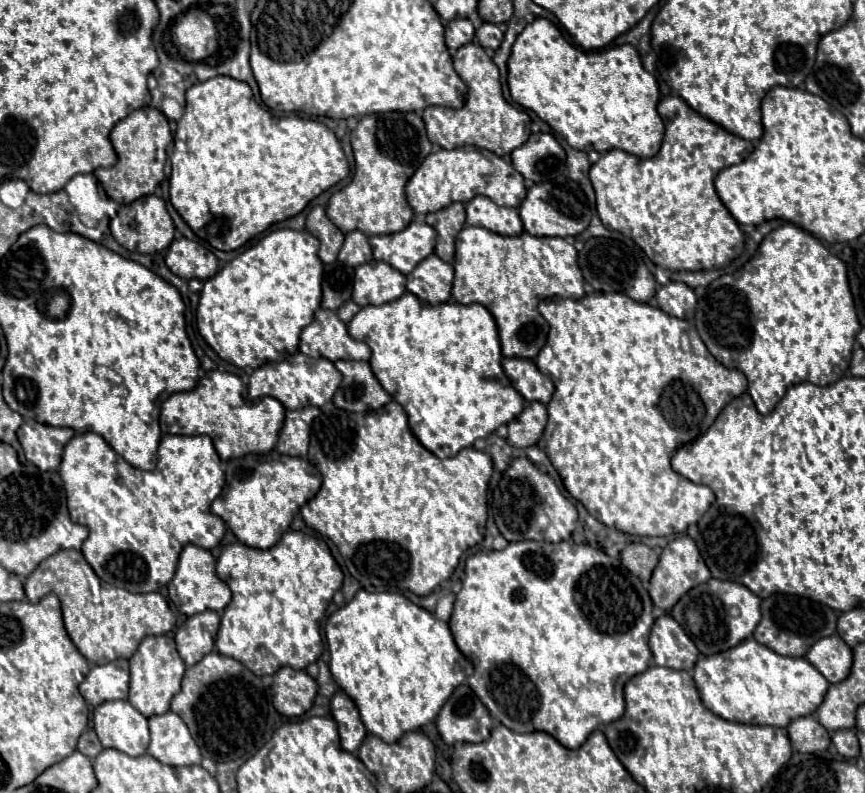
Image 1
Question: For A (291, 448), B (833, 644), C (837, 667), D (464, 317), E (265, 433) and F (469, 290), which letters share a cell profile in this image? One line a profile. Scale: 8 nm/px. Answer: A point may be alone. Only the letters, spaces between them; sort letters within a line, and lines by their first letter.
A
B C
D
E
F

